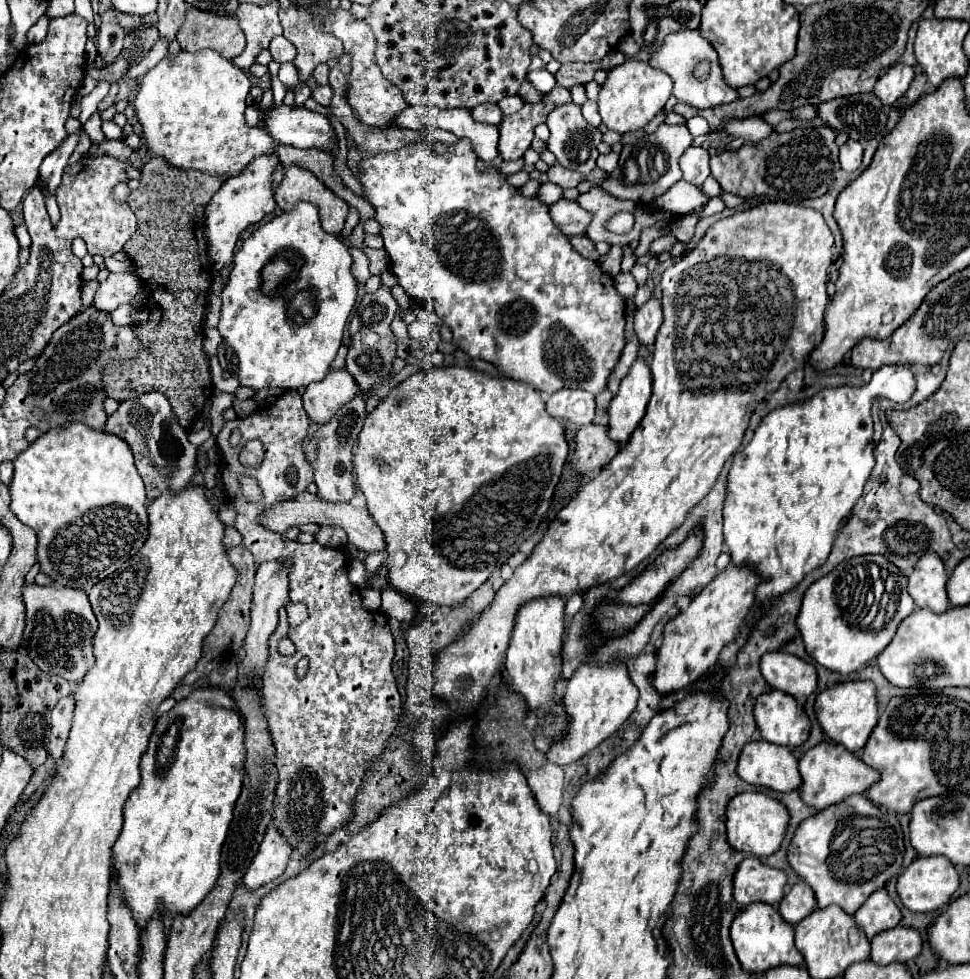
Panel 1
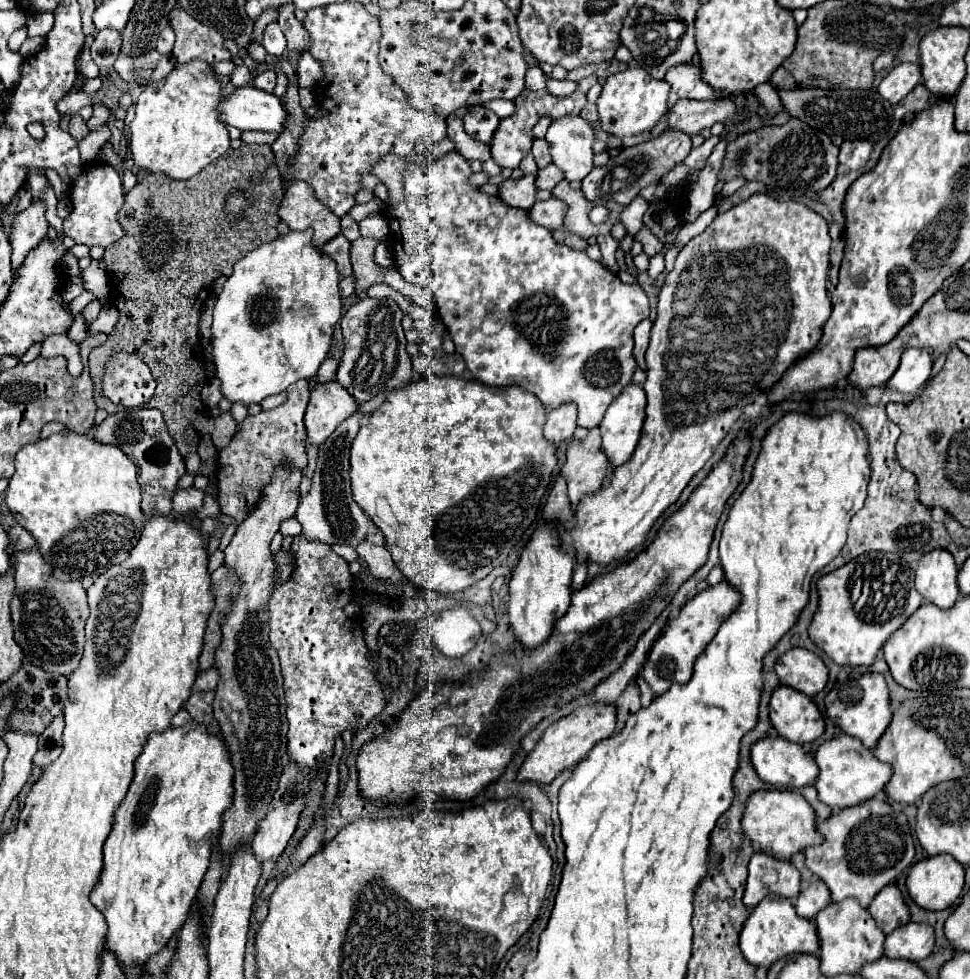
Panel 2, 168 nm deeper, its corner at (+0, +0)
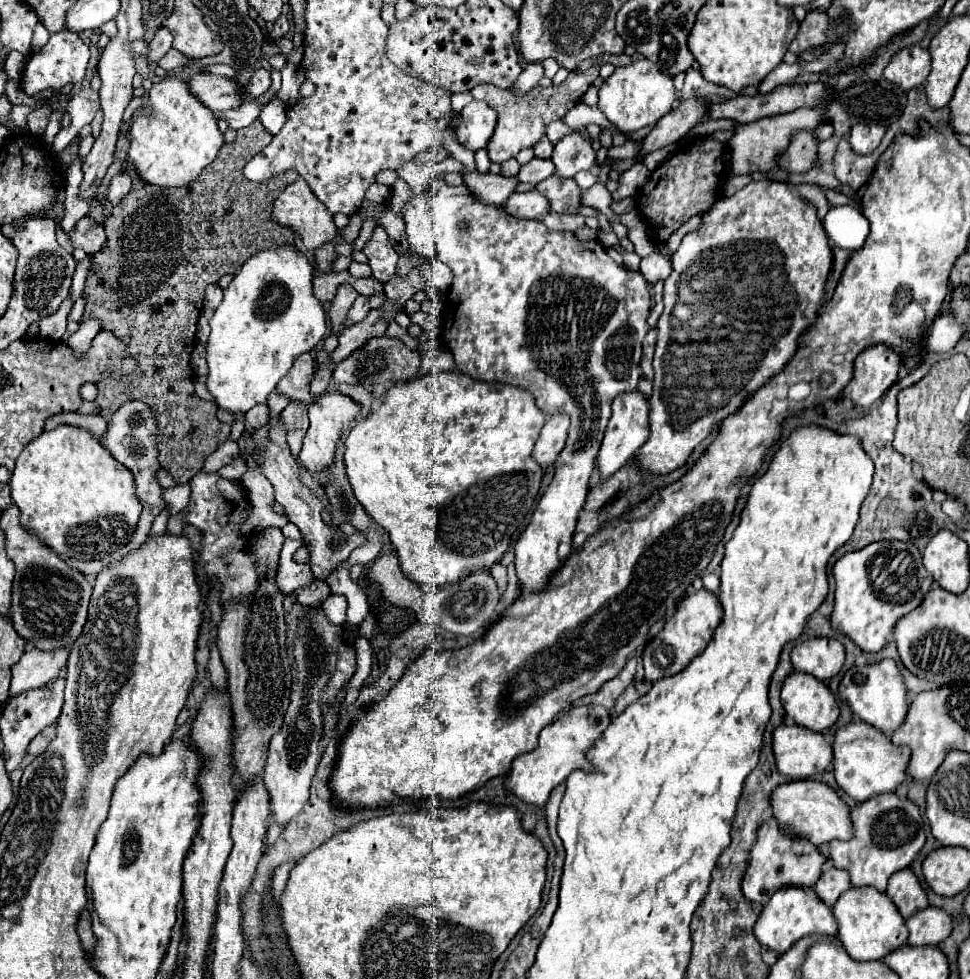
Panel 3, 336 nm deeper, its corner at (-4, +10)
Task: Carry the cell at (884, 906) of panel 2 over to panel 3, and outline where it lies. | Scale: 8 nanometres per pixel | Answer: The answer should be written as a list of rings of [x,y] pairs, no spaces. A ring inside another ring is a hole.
[[[910,868],[900,870],[890,878],[886,894],[892,898],[904,918],[910,918],[916,912],[928,908],[928,896]]]

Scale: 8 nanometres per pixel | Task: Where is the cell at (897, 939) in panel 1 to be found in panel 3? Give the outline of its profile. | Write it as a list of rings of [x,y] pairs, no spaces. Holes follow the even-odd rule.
[[[926,908],[912,918],[906,920],[910,930],[908,944],[910,946],[924,946],[924,944],[940,944],[952,932],[952,918],[942,908]]]

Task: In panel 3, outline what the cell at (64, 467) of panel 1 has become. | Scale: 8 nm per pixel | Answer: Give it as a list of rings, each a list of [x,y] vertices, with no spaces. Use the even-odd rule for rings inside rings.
[[[66,424],[50,432],[42,432],[22,450],[10,478],[10,488],[12,500],[20,508],[20,526],[38,536],[44,546],[50,546],[64,560],[108,558],[110,554],[114,554],[114,550],[128,542],[130,534],[134,534],[138,514],[142,514],[140,502],[134,494],[132,474],[124,466],[120,466],[88,430]]]

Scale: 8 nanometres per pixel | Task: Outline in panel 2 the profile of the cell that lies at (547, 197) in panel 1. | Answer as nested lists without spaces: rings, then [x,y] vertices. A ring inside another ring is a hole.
[[[526,174],[518,180],[510,178],[510,180],[502,182],[498,196],[502,196],[502,200],[506,200],[506,204],[510,204],[514,208],[530,210],[536,202],[536,192],[538,192],[536,174]]]

